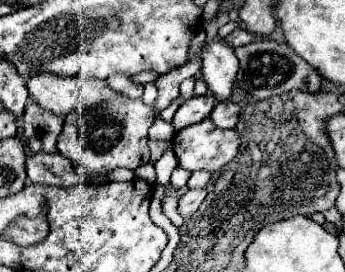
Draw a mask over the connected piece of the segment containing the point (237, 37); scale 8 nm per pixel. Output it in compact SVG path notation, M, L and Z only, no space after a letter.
M237 27L231 35L227 35L227 37L225 37L227 45L231 45L233 49L237 49L237 47L241 47L241 45L247 45L247 43L251 43L251 41L255 41L255 39L257 39L255 35L247 33L247 31L245 31L245 29L241 29L241 27Z

